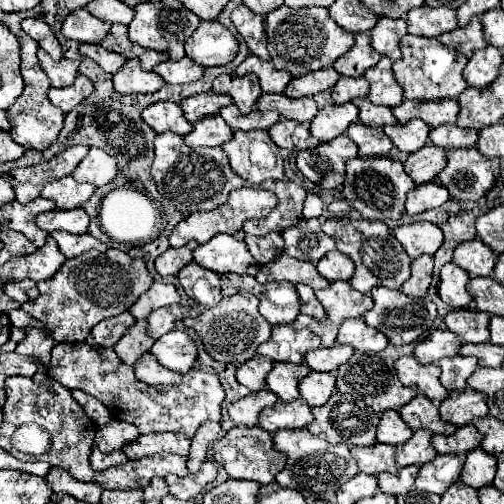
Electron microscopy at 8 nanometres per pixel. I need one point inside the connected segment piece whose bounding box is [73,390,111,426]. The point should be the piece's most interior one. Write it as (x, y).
(93, 408)

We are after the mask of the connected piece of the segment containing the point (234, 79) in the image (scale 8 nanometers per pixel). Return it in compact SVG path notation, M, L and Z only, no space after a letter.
M221 74L213 82L213 92L227 94L233 98L241 114L249 114L255 108L257 98L261 96L261 86L255 74L237 76L237 74Z

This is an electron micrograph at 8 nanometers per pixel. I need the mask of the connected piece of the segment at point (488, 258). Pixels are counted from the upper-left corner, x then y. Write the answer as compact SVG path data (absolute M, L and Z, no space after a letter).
M469 240L469 242L461 242L455 248L453 262L463 270L467 270L471 278L491 276L495 266L495 254L481 240Z

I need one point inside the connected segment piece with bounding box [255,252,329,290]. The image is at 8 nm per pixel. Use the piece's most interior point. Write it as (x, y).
(284, 267)

